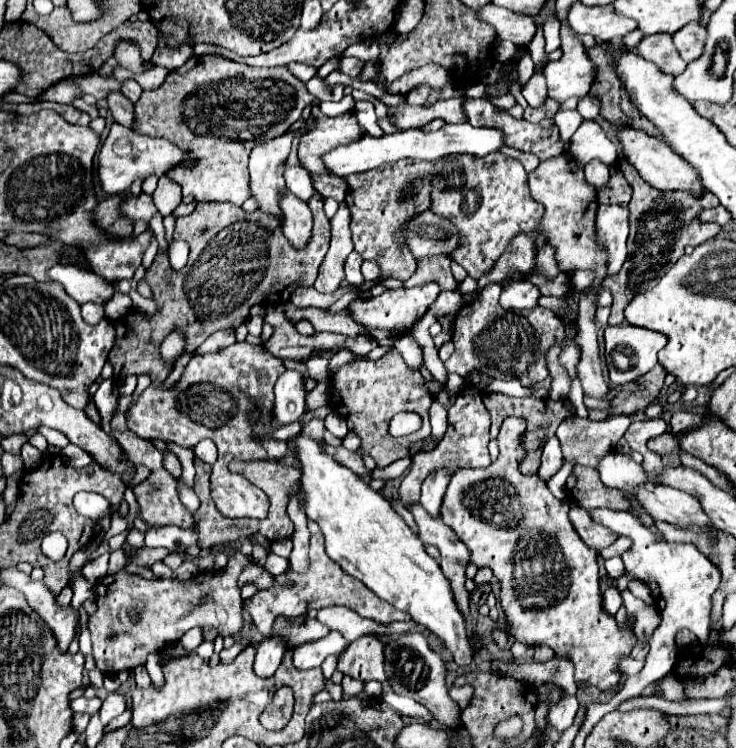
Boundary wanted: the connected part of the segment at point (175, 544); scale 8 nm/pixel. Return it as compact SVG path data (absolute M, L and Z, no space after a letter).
M160 526L160 528L148 528L144 534L146 546L156 548L172 548L172 550L186 550L190 544L196 544L196 530L194 528L178 528L178 526Z

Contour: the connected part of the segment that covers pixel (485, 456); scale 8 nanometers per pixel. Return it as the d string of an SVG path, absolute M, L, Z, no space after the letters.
M464 390L456 396L454 406L448 410L448 430L442 438L442 442L432 450L432 452L418 452L412 458L412 468L410 472L404 476L398 494L400 494L400 502L404 506L414 504L420 498L420 486L424 482L424 478L438 468L446 468L450 472L456 472L458 468L484 468L490 466L490 454L488 454L488 436L490 430L490 414L482 402L482 396L478 390Z

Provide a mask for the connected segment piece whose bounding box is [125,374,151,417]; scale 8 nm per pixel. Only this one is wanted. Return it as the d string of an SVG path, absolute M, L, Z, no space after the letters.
M142 374L142 375L138 376L137 386L136 386L135 391L132 394L132 402L131 402L130 406L128 407L128 410L125 412L126 417L128 416L128 412L130 410L130 408L132 407L132 404L135 403L138 396L140 396L140 394L143 392L143 390L145 390L150 384L151 384L151 379L148 374Z

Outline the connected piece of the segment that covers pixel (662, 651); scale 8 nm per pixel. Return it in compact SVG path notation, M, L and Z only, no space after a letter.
M594 510L590 516L592 516L592 520L604 524L606 528L610 528L612 532L632 538L630 550L626 550L626 554L622 554L624 576L620 576L616 580L616 588L620 592L626 590L628 582L632 578L648 582L648 586L652 588L652 596L654 596L654 600L658 604L658 610L662 614L662 624L654 630L652 638L650 638L650 652L646 656L644 668L636 676L626 678L622 690L612 696L612 702L616 702L616 706L618 706L624 698L638 696L648 684L660 680L662 676L666 676L672 670L672 664L674 664L674 636L676 636L678 630L688 628L694 634L698 634L698 638L704 644L708 642L712 592L716 590L716 584L720 584L720 572L694 544L684 544L684 542L670 544L660 534L646 528L630 512Z

